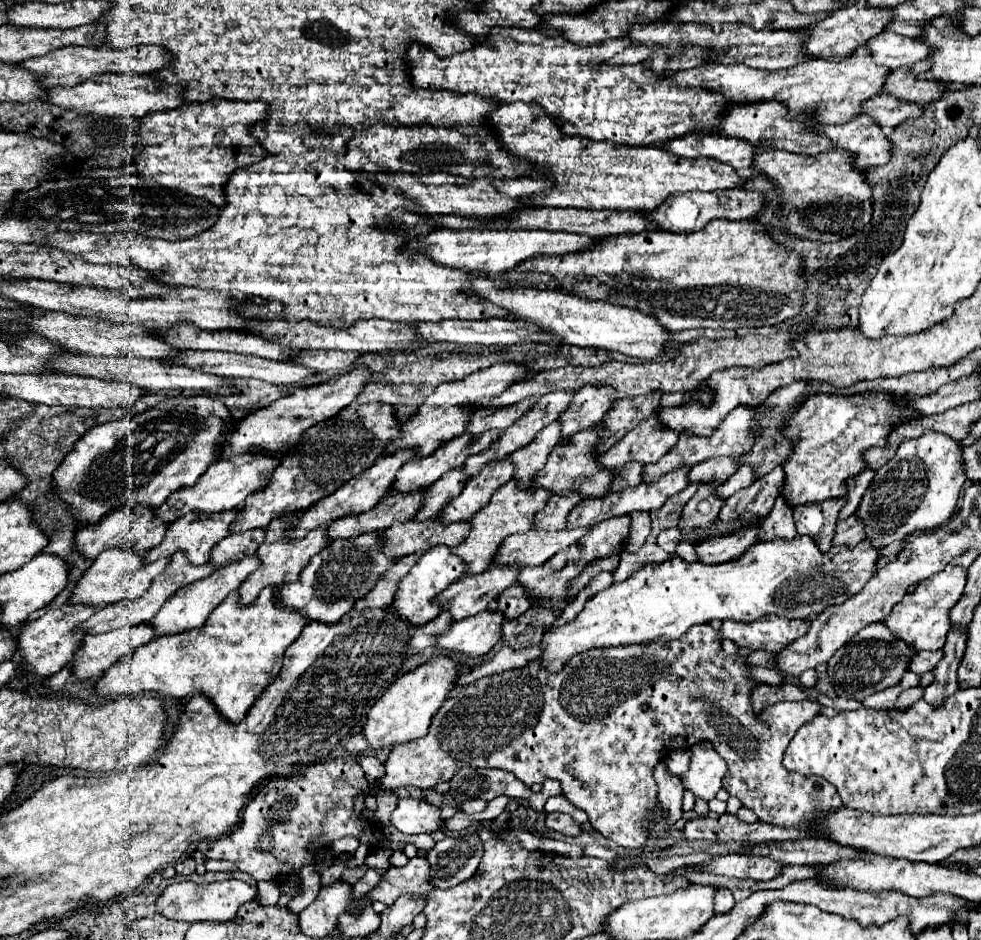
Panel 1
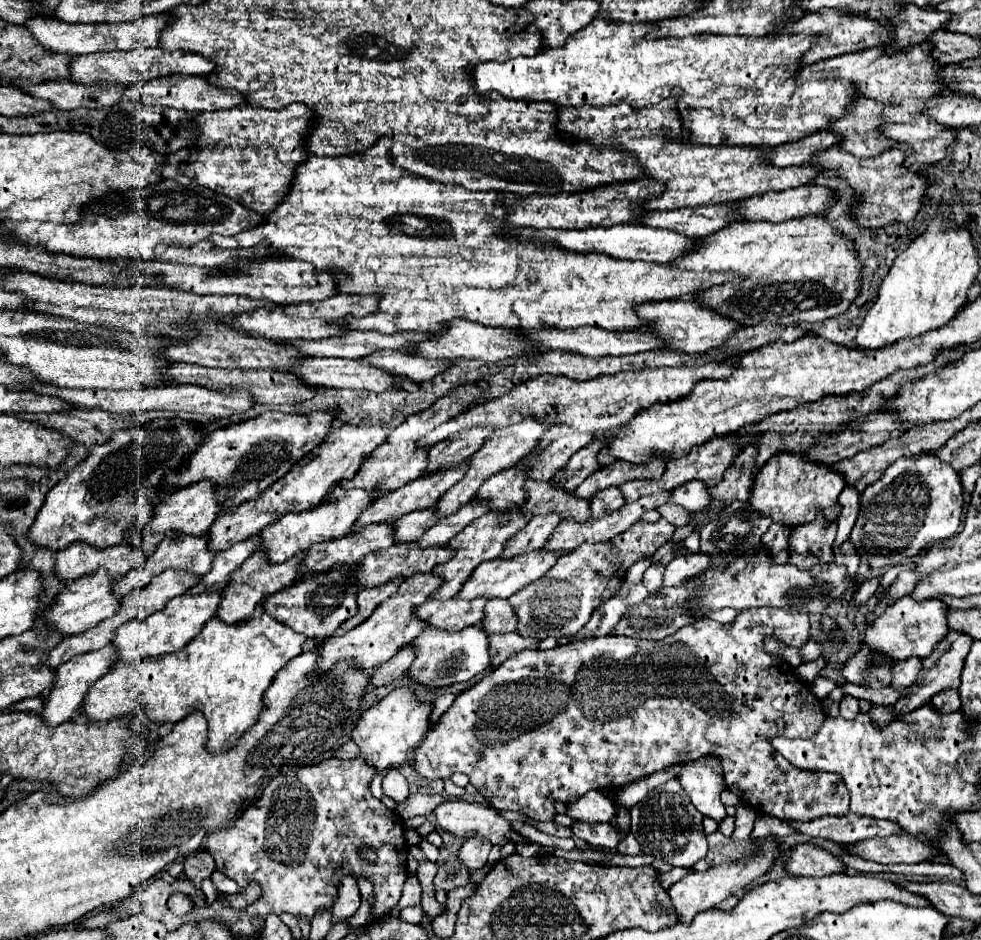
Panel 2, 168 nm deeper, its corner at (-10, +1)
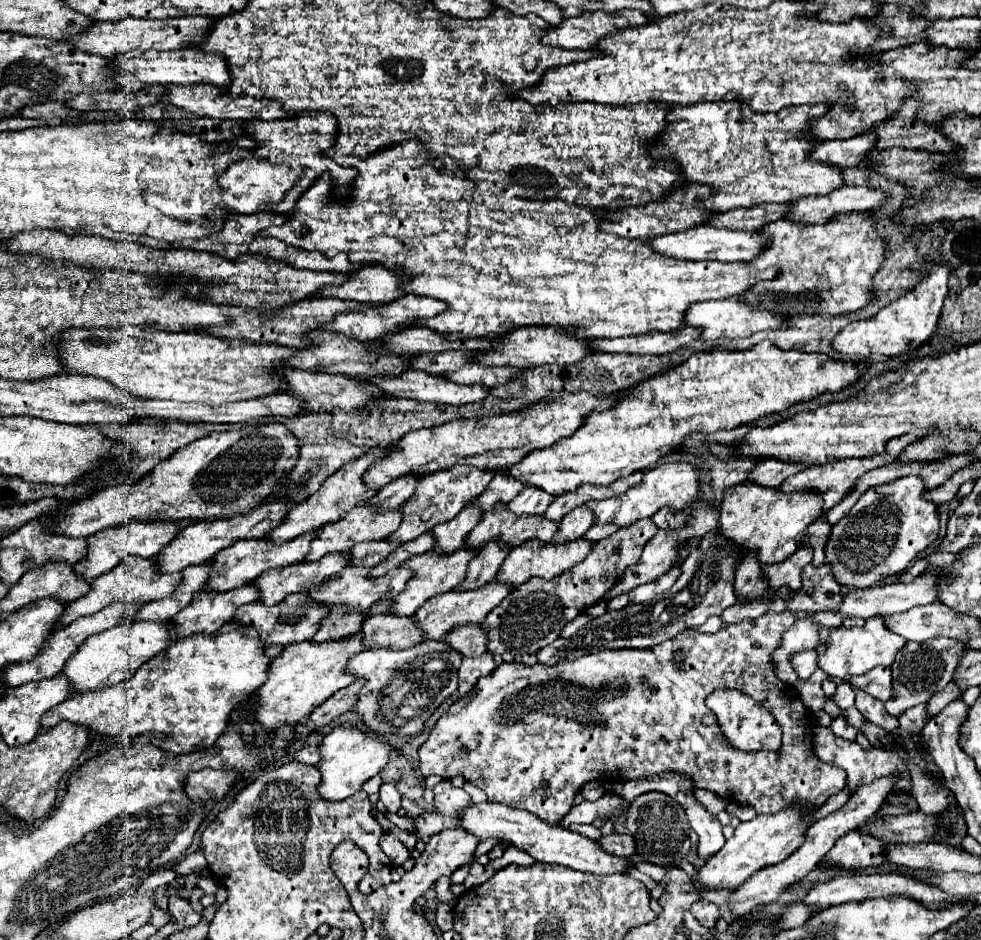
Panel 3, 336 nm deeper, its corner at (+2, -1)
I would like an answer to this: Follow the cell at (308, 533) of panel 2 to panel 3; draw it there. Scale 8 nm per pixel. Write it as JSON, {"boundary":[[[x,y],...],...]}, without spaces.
{"boundary":[[[316,531],[310,535],[300,535],[288,543],[276,545],[268,539],[246,539],[246,541],[238,541],[232,547],[218,551],[212,559],[212,571],[208,577],[208,583],[202,587],[202,591],[232,591],[236,587],[242,587],[246,583],[252,583],[260,573],[268,571],[268,569],[280,569],[286,565],[292,565],[296,561],[302,561],[308,553],[310,541],[316,537]]]}

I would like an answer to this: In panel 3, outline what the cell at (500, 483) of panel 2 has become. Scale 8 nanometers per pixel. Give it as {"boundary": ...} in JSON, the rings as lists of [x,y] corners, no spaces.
{"boundary":[[[468,503],[460,515],[456,515],[456,519],[448,521],[448,523],[440,523],[432,529],[432,537],[434,537],[434,549],[436,553],[452,553],[456,549],[460,549],[464,545],[464,537],[476,527],[476,523],[480,521],[480,509],[474,503]]]}

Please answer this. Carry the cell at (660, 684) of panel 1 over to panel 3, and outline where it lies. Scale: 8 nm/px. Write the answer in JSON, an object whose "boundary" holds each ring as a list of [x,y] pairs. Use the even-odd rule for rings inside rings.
{"boundary":[[[784,611],[784,613],[766,613],[766,615],[762,615],[760,619],[754,619],[754,621],[742,621],[738,625],[722,627],[718,633],[712,633],[712,635],[704,635],[704,633],[698,633],[694,629],[684,629],[674,639],[664,641],[662,645],[656,645],[656,647],[600,651],[600,653],[590,653],[590,655],[578,657],[574,661],[558,663],[554,667],[544,667],[544,665],[524,667],[520,663],[502,663],[500,667],[496,667],[496,671],[490,677],[482,677],[468,697],[456,699],[454,705],[438,719],[436,727],[432,729],[430,737],[428,737],[428,741],[420,747],[420,769],[422,769],[424,777],[438,775],[442,779],[450,779],[450,777],[462,775],[468,783],[484,789],[486,795],[488,795],[488,801],[492,801],[492,803],[504,803],[504,805],[510,805],[510,807],[516,807],[516,809],[530,811],[530,813],[534,813],[536,817],[544,819],[550,825],[558,825],[558,821],[562,819],[562,813],[566,813],[566,811],[572,809],[574,797],[580,792],[579,789],[576,789],[576,785],[574,785],[576,783],[582,787],[583,784],[591,779],[598,779],[598,781],[620,781],[620,779],[652,777],[652,775],[666,773],[666,771],[688,775],[694,781],[696,789],[706,789],[706,791],[712,791],[712,793],[716,793],[720,797],[726,797],[728,801],[734,801],[734,803],[740,803],[740,805],[750,805],[760,815],[762,813],[776,813],[776,811],[784,809],[786,805],[790,805],[796,799],[802,805],[806,805],[806,807],[822,807],[830,795],[836,795],[836,793],[840,793],[844,789],[844,785],[846,785],[844,769],[816,759],[816,755],[812,751],[812,715],[804,707],[804,703],[800,701],[796,689],[792,685],[788,685],[788,683],[782,683],[774,675],[774,669],[772,669],[772,663],[770,663],[770,655],[778,647],[782,633],[794,621],[796,621],[796,615],[790,613],[790,611]],[[718,687],[738,689],[738,691],[750,695],[756,703],[762,703],[776,717],[778,725],[784,731],[782,747],[776,753],[772,753],[772,751],[746,753],[746,751],[736,751],[736,749],[732,749],[732,747],[728,747],[724,743],[724,737],[720,735],[720,727],[716,723],[716,717],[712,715],[712,711],[704,703],[706,695],[710,695]]]}

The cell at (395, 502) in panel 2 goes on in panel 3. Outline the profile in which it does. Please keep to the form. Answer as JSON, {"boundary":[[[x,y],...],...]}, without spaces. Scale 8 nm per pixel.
{"boundary":[[[366,505],[354,507],[346,515],[340,515],[340,519],[336,523],[328,523],[328,525],[324,525],[316,533],[316,537],[312,539],[312,545],[310,545],[310,553],[304,557],[304,561],[322,559],[328,553],[346,553],[348,549],[352,549],[356,543],[362,543],[362,541],[378,541],[378,539],[384,539],[392,531],[396,531],[398,525],[400,525],[400,509],[376,513],[376,511],[372,511],[370,505],[368,507]]]}

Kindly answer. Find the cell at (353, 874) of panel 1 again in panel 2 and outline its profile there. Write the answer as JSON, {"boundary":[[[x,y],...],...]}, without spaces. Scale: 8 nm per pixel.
{"boundary":[[[344,876],[340,881],[338,897],[332,908],[332,924],[351,917],[360,904],[361,896],[355,879]]]}

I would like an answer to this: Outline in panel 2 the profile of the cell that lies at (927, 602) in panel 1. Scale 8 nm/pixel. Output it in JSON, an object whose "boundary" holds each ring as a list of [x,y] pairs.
{"boundary":[[[906,595],[888,607],[866,631],[864,643],[870,645],[872,651],[882,651],[884,655],[892,657],[894,661],[902,661],[908,657],[928,657],[932,649],[948,635],[948,605],[940,599],[916,601],[914,597]]]}

